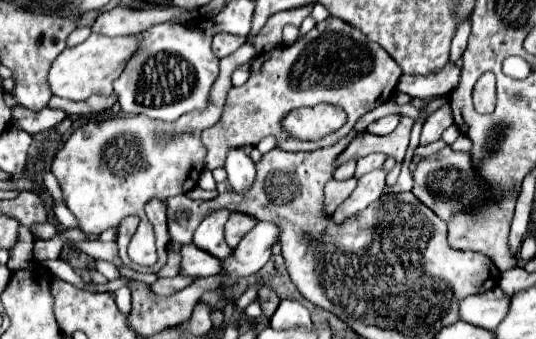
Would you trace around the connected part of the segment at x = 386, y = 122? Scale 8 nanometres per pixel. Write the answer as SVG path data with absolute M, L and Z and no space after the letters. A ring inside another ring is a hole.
M389 114L389 116L383 116L377 122L369 124L367 132L369 134L379 134L379 136L381 134L389 134L389 132L393 132L397 128L399 122L401 122L401 114Z

